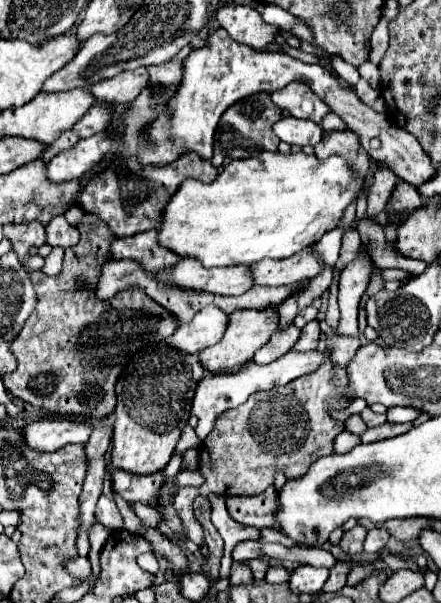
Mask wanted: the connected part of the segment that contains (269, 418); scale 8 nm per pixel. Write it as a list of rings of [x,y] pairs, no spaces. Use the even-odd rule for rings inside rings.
[[[326,349],[324,351],[324,361],[316,371],[294,379],[294,381],[290,381],[288,385],[284,385],[280,389],[258,391],[258,393],[250,395],[244,405],[240,405],[236,409],[230,409],[230,411],[224,411],[216,419],[214,431],[204,439],[204,443],[200,447],[200,453],[198,453],[196,471],[200,471],[200,475],[204,477],[204,483],[200,487],[180,489],[178,495],[176,495],[176,501],[174,501],[174,507],[180,513],[180,519],[182,519],[184,527],[186,527],[186,537],[190,541],[194,541],[196,545],[204,543],[202,527],[196,521],[193,512],[193,502],[198,495],[204,495],[204,497],[208,497],[210,493],[216,493],[216,495],[222,493],[224,497],[226,495],[256,495],[256,493],[262,493],[268,485],[274,483],[274,473],[276,471],[282,471],[286,477],[300,477],[300,475],[304,475],[308,471],[308,465],[312,461],[332,453],[332,441],[334,441],[334,437],[338,433],[344,431],[344,423],[332,419],[328,415],[328,409],[334,407],[334,409],[344,411],[352,403],[352,399],[346,397],[346,389],[348,389],[348,369],[346,367],[336,367],[334,361],[332,361],[332,349]],[[226,461],[228,461],[228,467],[232,467],[236,471],[242,469],[242,467],[260,467],[260,465],[264,469],[268,465],[270,473],[266,473],[266,475],[226,475]]]

